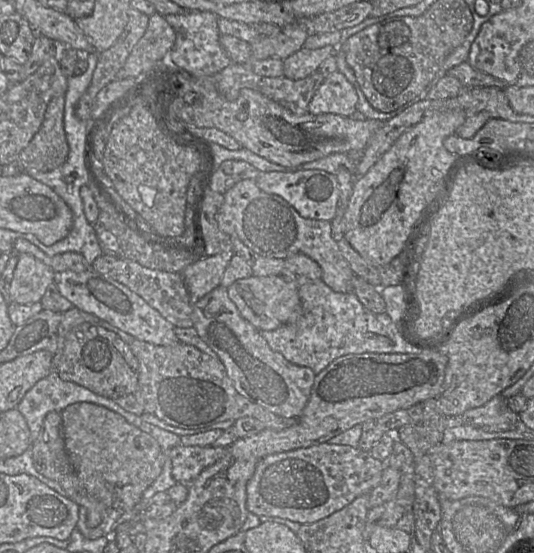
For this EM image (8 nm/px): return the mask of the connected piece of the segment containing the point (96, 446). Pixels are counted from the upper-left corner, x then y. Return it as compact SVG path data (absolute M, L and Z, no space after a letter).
M80 402L61 411L65 449L85 491L108 508L129 511L161 474L165 461L158 442L103 406Z

